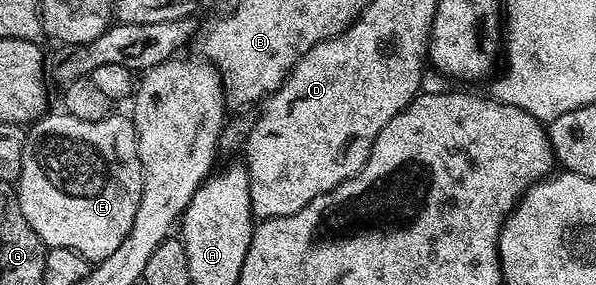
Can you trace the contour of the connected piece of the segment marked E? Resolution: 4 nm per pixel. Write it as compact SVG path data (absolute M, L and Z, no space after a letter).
M64 112L46 113L28 127L25 135L25 155L21 176L17 179L17 199L27 216L27 224L35 228L49 248L71 248L90 263L102 262L131 232L135 212L141 203L143 176L137 133L132 117L110 116L103 120L75 120Z

